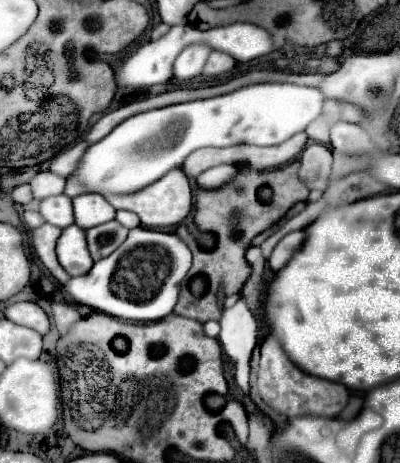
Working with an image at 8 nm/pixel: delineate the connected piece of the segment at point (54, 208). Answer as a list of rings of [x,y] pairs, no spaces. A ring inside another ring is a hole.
[[[65,194],[41,200],[39,212],[45,218],[45,222],[49,222],[53,226],[59,226],[59,228],[67,228],[67,226],[71,226],[75,222],[71,198],[67,198]]]

